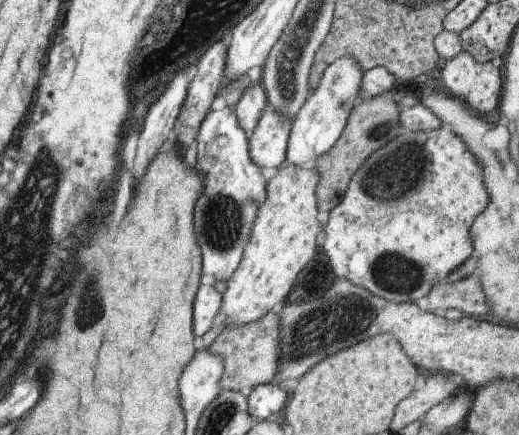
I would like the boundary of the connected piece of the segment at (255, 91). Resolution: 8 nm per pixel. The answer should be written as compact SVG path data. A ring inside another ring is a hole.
M253 82L251 87L247 87L233 102L237 125L245 133L247 141L249 141L249 137L251 137L251 133L259 121L261 109L267 105L265 92L261 84L256 82Z

